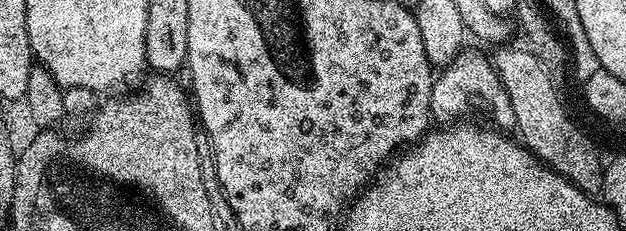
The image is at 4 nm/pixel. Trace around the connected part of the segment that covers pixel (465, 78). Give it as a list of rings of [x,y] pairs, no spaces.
[[[469,46],[451,63],[444,65],[434,79],[429,114],[438,125],[448,126],[462,118],[472,117],[469,116],[472,112],[477,116],[486,116],[490,120],[486,121],[494,129],[513,130],[517,127],[515,110],[511,110],[511,98],[507,98],[507,90],[503,90],[503,82],[493,67],[492,59]]]

